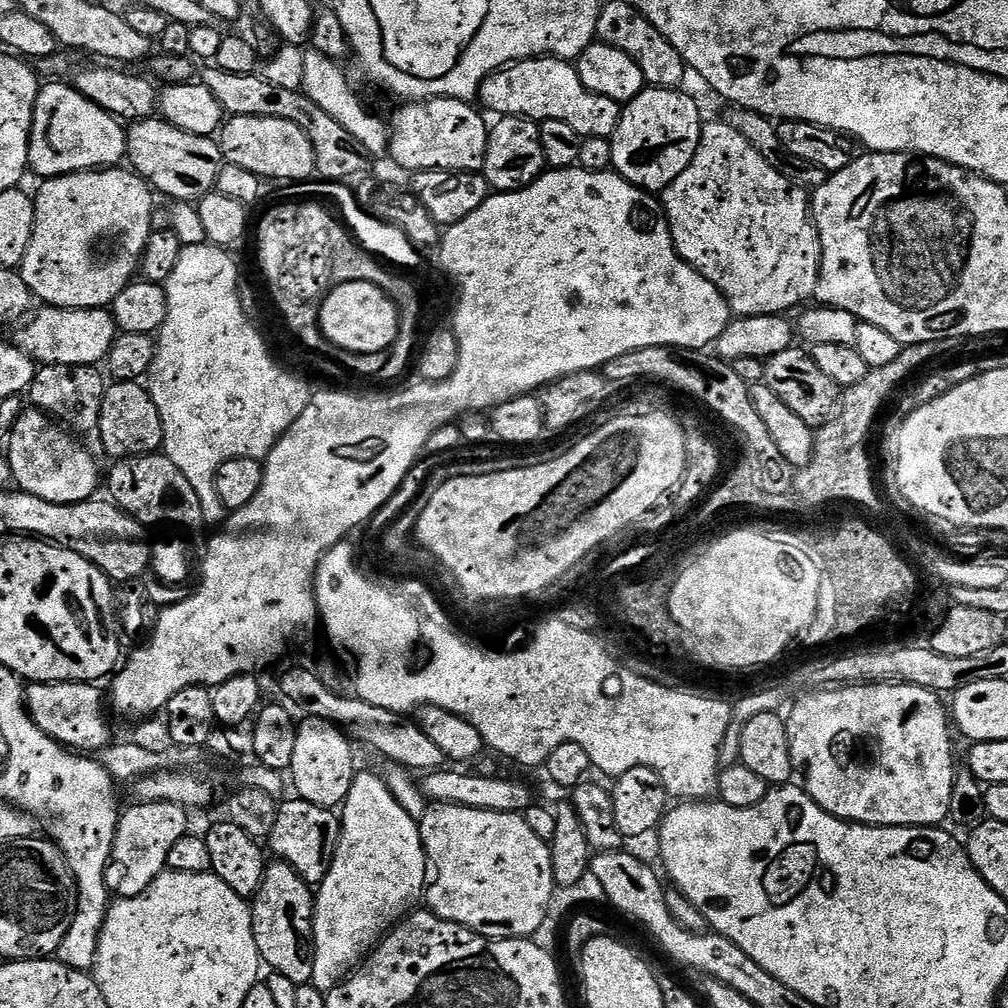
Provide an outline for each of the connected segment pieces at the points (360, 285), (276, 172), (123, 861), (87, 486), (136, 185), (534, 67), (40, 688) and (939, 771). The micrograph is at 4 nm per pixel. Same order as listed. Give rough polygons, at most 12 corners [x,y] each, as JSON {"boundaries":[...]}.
{"boundaries":[[[370,282],[324,299],[326,338],[346,350],[384,348],[396,312]],[[232,116],[220,153],[265,181],[317,175],[306,131],[286,118]],[[133,803],[114,838],[108,879],[134,898],[189,835],[181,804]],[[39,410],[6,441],[15,487],[55,504],[93,499],[97,457]],[[124,166],[45,179],[18,269],[53,308],[137,279],[153,189]],[[557,56],[513,60],[480,84],[497,117],[610,138],[622,106]],[[37,684],[26,707],[69,750],[107,748],[106,696],[91,684]],[[909,684],[812,690],[792,763],[853,824],[949,819],[950,712]]]}

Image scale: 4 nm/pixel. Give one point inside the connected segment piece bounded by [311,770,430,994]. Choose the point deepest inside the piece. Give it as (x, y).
(379, 872)

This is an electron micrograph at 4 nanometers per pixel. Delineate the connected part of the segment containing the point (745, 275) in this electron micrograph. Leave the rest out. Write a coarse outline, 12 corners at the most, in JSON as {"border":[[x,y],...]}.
{"border":[[727,122],[664,188],[736,316],[815,297],[809,193]]}

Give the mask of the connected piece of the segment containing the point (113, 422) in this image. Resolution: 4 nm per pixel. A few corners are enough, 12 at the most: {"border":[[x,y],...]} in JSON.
{"border":[[140,382],[104,389],[100,437],[112,458],[163,449],[162,418]]}

